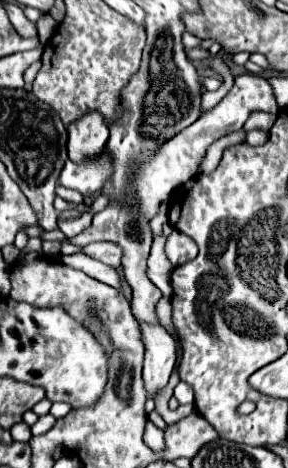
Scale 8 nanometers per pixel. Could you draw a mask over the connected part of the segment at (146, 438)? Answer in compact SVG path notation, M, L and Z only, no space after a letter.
M147 422L145 434L143 434L143 442L145 442L153 452L163 450L163 448L165 448L165 442L163 442L163 430L159 430L157 426L153 426L151 422Z

